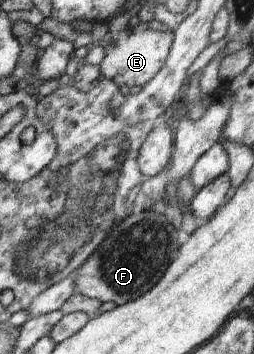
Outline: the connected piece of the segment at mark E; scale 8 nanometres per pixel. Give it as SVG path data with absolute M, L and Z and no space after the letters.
M126 29L112 34L112 40L104 46L105 56L98 65L102 77L112 80L116 86L144 86L160 72L166 64L174 33L147 29L143 32L131 32Z

